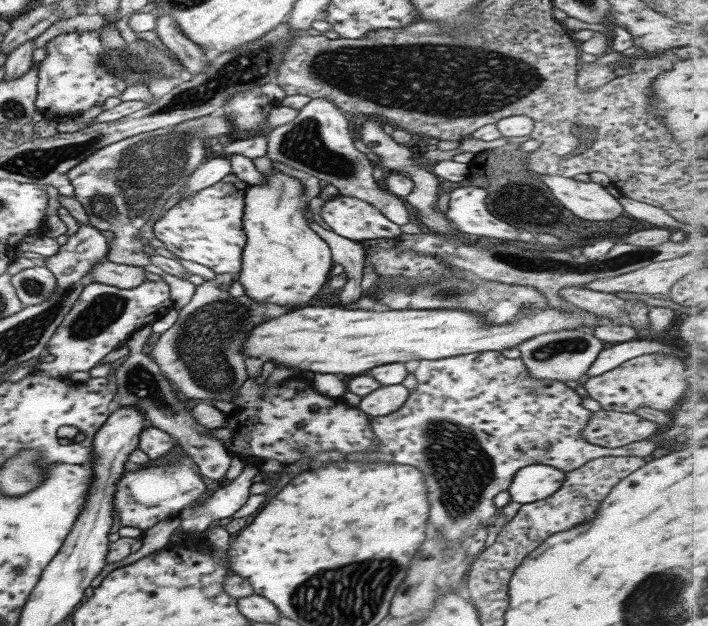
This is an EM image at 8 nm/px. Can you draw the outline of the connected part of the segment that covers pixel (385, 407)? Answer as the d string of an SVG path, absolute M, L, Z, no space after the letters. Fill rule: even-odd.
M401 383L393 386L381 386L363 396L357 406L357 410L365 412L369 417L385 416L397 410L408 397L408 392Z

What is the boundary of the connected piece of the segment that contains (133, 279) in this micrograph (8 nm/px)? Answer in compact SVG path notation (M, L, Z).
M109 261L97 262L87 275L91 276L92 282L115 286L123 290L135 288L146 280L145 270L142 267L115 264Z

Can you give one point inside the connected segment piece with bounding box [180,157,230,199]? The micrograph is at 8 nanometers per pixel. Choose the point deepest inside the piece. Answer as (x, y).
(211, 171)

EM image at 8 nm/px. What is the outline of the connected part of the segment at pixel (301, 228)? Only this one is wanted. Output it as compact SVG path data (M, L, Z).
M274 168L271 174L264 176L264 183L248 185L245 189L242 224L246 240L242 249L241 268L237 281L242 286L244 294L255 302L286 306L288 310L305 306L329 280L328 273L333 264L330 249L317 233L307 226L303 211L308 199L303 189L299 180L284 175Z

